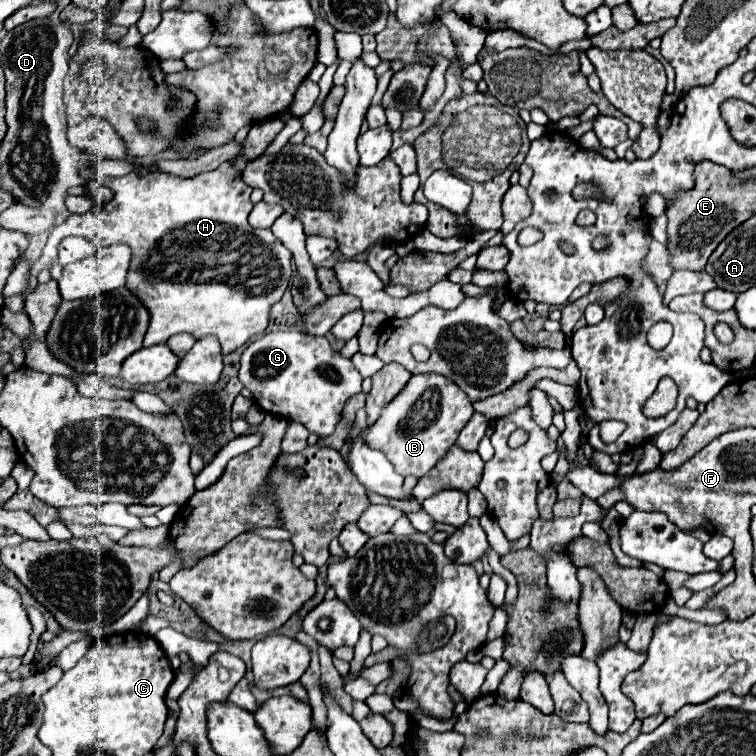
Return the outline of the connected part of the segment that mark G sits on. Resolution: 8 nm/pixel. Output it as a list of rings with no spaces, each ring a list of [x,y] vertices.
[[[278,330],[260,336],[242,352],[240,382],[254,394],[262,410],[300,422],[308,432],[324,438],[340,422],[344,404],[360,392],[362,376],[348,358],[330,348],[326,338]]]

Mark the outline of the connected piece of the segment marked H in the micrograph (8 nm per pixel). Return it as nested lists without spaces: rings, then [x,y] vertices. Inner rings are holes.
[[[234,158],[224,162],[220,168],[194,178],[178,178],[168,174],[138,176],[136,172],[122,178],[106,178],[96,174],[92,168],[82,169],[79,174],[88,181],[100,180],[110,186],[116,192],[114,202],[104,204],[98,212],[70,216],[64,224],[52,230],[48,248],[56,248],[66,236],[88,238],[96,248],[118,242],[132,248],[132,266],[126,286],[136,292],[140,300],[144,300],[144,306],[152,316],[144,346],[162,344],[178,332],[188,332],[194,338],[214,334],[222,344],[222,354],[230,354],[248,338],[266,330],[270,322],[270,308],[288,288],[292,276],[292,252],[280,240],[276,240],[272,230],[256,230],[248,224],[248,214],[252,210],[252,188],[244,184],[242,168],[234,166]]]

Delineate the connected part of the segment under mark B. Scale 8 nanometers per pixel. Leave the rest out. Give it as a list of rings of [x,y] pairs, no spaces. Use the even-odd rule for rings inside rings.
[[[440,374],[412,376],[402,392],[382,410],[376,424],[366,428],[364,444],[384,452],[398,474],[414,474],[420,478],[454,446],[460,428],[468,424],[472,414],[472,402],[452,380]]]

